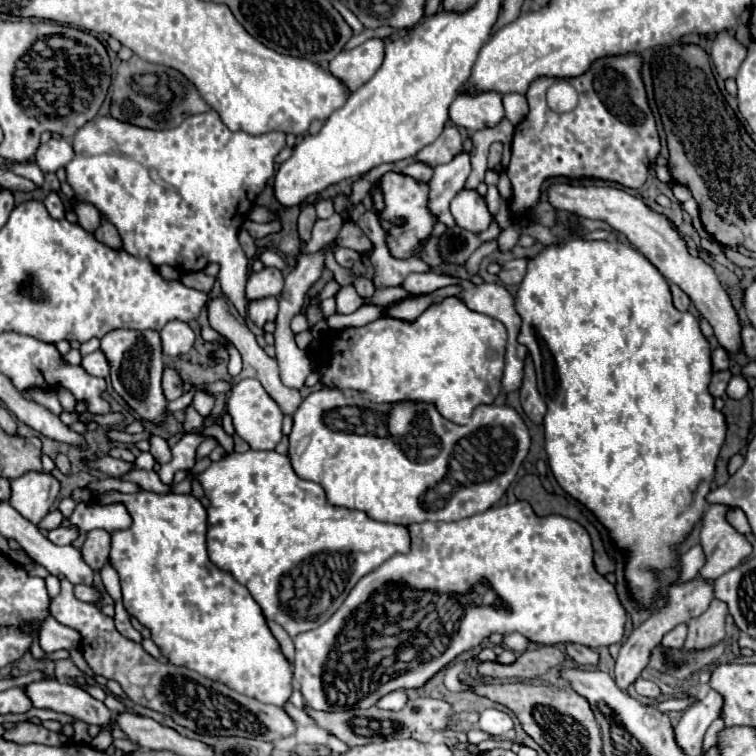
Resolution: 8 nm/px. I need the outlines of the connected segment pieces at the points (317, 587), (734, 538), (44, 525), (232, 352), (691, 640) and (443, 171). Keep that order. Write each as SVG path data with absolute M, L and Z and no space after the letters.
M247 450L243 454L233 452L233 454L227 454L219 462L211 462L211 466L205 472L195 474L195 480L203 486L205 496L207 496L211 504L207 508L207 550L211 562L219 570L225 570L225 572L233 574L233 578L251 592L251 596L255 598L255 602L261 606L265 618L281 624L291 638L295 638L297 634L313 630L313 628L321 626L323 622L327 622L335 614L335 610L341 606L341 602L347 598L349 590L359 582L359 578L363 578L369 572L373 572L377 566L381 566L393 554L397 554L397 552L409 552L409 532L407 532L405 526L377 522L377 520L367 518L363 512L347 510L347 508L337 508L337 506L329 504L325 500L323 488L319 484L315 484L315 482L299 478L295 474L293 466L291 466L291 460L287 456L283 456L283 454L277 454L277 452L257 452L257 450Z
M713 504L705 512L699 544L705 552L705 564L699 570L699 578L713 582L721 574L733 570L743 558L751 554L751 544L725 520L727 506Z
M55 508L55 510L51 510L37 526L39 526L41 530L53 530L53 528L57 528L57 526L61 524L61 518L63 518L61 512Z
M215 340L214 343L218 345L220 343L221 345L226 347L230 356L228 362L228 372L232 377L237 376L242 370L242 358L239 352L235 348L228 346L222 340Z
M713 600L709 608L699 616L689 620L689 634L685 640L685 650L709 648L725 638L725 616L729 608L721 600Z
M459 154L451 162L441 164L433 170L433 178L427 182L429 186L429 212L437 218L437 222L445 226L455 226L455 220L449 212L449 202L457 192L463 190L465 180L471 172L469 154Z

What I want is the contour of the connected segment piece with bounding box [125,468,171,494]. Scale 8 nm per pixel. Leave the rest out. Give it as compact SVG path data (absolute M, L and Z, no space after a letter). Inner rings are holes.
M133 468L125 480L131 480L131 482L137 482L143 490L149 490L149 492L155 492L158 494L166 494L171 491L171 487L161 482L157 472L153 470L137 470Z

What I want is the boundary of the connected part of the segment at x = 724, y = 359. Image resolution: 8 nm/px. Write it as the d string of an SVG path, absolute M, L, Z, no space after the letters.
M715 348L711 352L711 364L713 364L713 370L715 372L721 372L721 370L727 370L729 368L729 356L723 348Z

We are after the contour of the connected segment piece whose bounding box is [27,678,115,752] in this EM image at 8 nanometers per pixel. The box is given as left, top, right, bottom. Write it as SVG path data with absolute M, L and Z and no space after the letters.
M51 678L51 680L41 680L41 682L27 684L27 694L29 694L35 708L47 708L47 710L53 710L53 712L63 712L63 714L69 714L75 720L85 722L85 724L101 726L101 732L97 736L97 746L93 746L95 750L105 752L113 744L113 734L111 732L115 728L115 714L103 702L95 700L89 692L81 690L79 686L63 684L63 682L57 682L55 678Z

